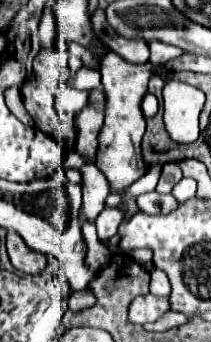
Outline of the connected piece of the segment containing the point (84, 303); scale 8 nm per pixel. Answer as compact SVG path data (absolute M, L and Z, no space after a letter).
M80 290L80 292L72 292L70 294L70 298L68 298L68 306L70 306L70 310L82 310L82 308L90 308L90 306L94 306L94 302L96 302L96 298L92 296L92 292L88 292L88 290Z

